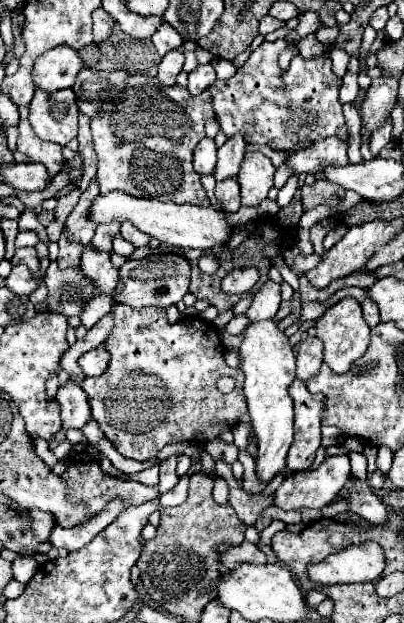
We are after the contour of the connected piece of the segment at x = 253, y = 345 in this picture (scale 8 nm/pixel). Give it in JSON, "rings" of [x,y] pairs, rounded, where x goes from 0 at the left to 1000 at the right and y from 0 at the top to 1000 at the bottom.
{"rings":[[[621,515],[597,535],[601,547],[587,557],[592,592],[606,602],[601,628],[611,637],[616,669],[641,705],[636,724],[636,766],[646,775],[671,772],[705,753],[710,721],[725,711],[725,644],[710,631],[730,608],[730,563],[715,554],[715,541],[686,525],[691,515]]]}

